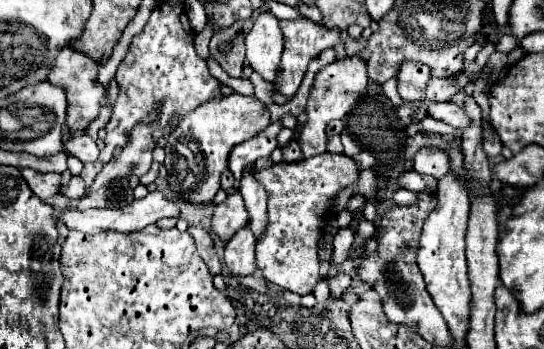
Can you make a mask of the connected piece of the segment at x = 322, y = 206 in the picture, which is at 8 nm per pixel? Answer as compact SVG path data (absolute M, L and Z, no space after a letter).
M324 152L300 162L284 162L268 170L256 170L254 176L268 194L268 222L260 240L256 240L256 266L264 278L280 288L300 296L310 294L316 282L320 282L316 242L322 236L326 214L338 190L358 180L358 168L346 154Z

